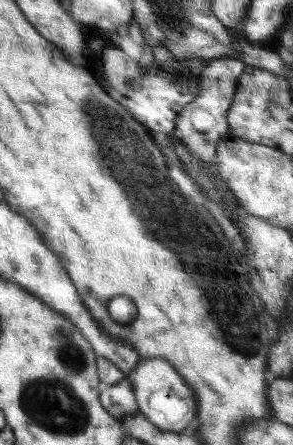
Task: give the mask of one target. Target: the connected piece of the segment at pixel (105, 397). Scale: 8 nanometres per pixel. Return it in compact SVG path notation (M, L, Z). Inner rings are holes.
M125 377L113 385L101 388L98 398L103 409L119 422L125 415L136 415L139 412L134 390L135 384L131 384L131 380Z

